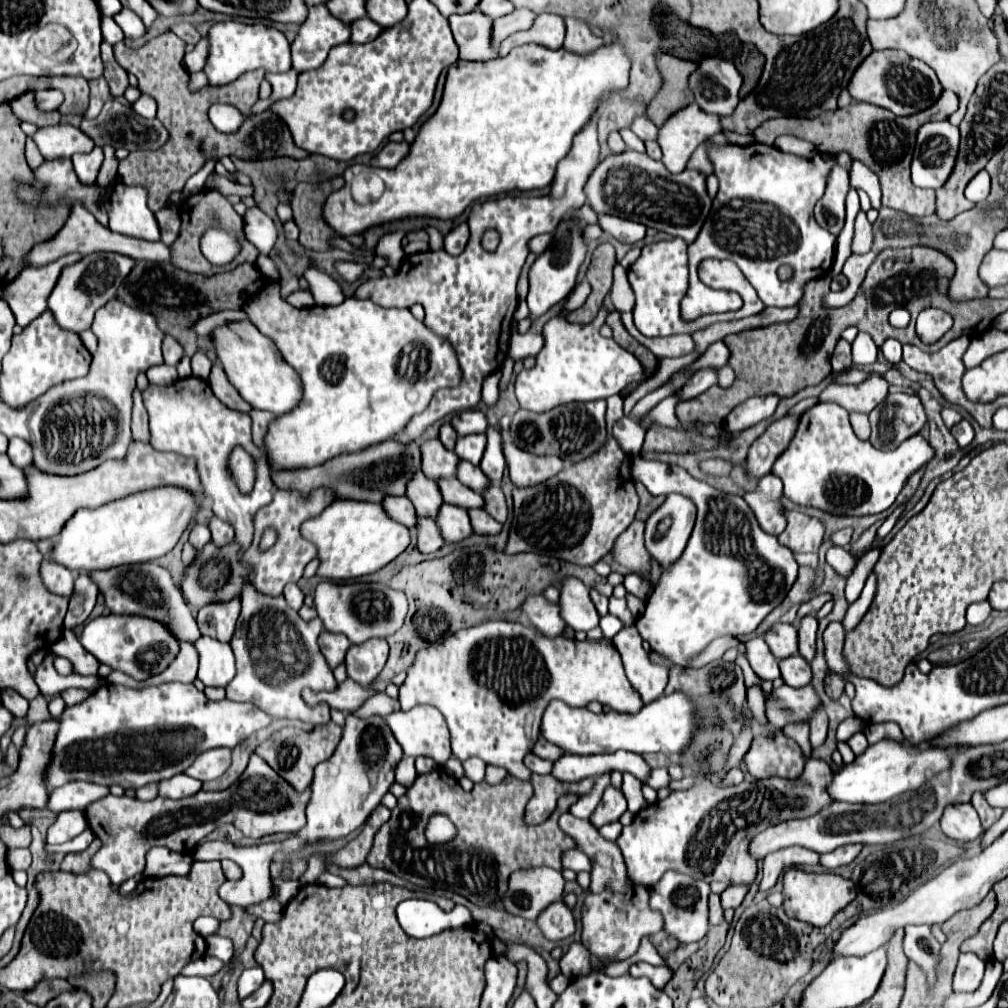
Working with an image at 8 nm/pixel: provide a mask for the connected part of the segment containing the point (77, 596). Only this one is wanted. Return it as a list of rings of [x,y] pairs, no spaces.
[[[78,575],[74,581],[74,593],[70,597],[68,613],[64,617],[64,629],[74,629],[82,625],[94,609],[96,597],[98,597],[96,585],[88,577]]]

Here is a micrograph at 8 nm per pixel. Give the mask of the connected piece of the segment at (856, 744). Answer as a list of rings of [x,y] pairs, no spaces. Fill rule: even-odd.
[[[856,733],[856,735],[852,735],[852,737],[848,739],[848,745],[852,747],[854,755],[860,755],[860,753],[864,753],[864,751],[866,751],[866,747],[868,747],[868,741],[866,741],[864,733]]]

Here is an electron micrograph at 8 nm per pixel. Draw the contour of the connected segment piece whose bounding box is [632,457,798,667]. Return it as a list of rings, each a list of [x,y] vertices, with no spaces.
[[[632,457],[632,477],[638,479],[652,495],[666,495],[668,491],[682,493],[688,495],[698,507],[698,523],[694,525],[684,555],[680,555],[680,559],[676,559],[668,571],[662,571],[650,599],[646,601],[646,611],[640,615],[640,619],[636,619],[636,627],[642,639],[650,643],[652,651],[672,659],[680,667],[686,667],[686,661],[700,653],[716,637],[752,633],[790,591],[798,575],[798,563],[788,547],[782,547],[774,535],[768,535],[760,529],[754,513],[740,495],[722,493],[708,483],[694,479],[678,465],[642,457]]]

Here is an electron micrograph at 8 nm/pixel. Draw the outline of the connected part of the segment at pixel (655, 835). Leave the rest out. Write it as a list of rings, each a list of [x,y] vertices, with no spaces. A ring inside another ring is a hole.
[[[810,757],[804,767],[804,773],[798,779],[770,777],[770,779],[758,779],[758,781],[742,781],[740,785],[734,785],[734,787],[716,787],[712,781],[704,779],[690,789],[674,791],[664,801],[658,801],[638,811],[634,821],[628,827],[624,827],[622,835],[618,837],[616,843],[624,855],[628,875],[632,875],[636,883],[642,883],[648,887],[656,885],[666,871],[684,873],[708,883],[722,881],[728,887],[730,885],[750,887],[752,881],[756,879],[756,859],[748,855],[748,843],[752,835],[788,819],[816,815],[816,811],[822,811],[824,807],[828,807],[828,803],[834,803],[834,799],[828,795],[828,783],[832,783],[832,775],[836,775],[836,769],[832,769],[822,759]]]

